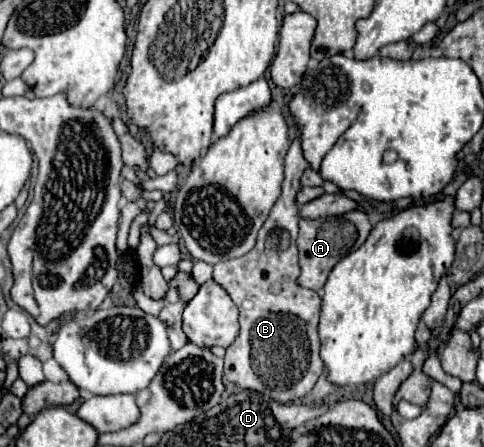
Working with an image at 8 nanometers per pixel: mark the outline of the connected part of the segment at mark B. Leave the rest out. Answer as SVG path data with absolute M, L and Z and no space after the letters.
M295 138L291 142L287 156L285 156L283 192L281 192L279 200L275 202L269 218L261 226L255 248L249 250L241 258L233 258L233 260L215 264L215 272L213 272L213 280L229 294L233 304L239 308L239 326L241 326L239 336L225 350L223 376L243 390L255 390L255 392L271 396L273 400L279 400L283 404L299 402L305 394L311 392L317 378L323 374L323 362L319 358L319 336L317 336L321 298L317 292L299 288L295 284L295 280L299 276L299 264L297 264L297 260L299 260L299 256L297 256L299 206L295 202L295 194L301 188L299 178L307 166L309 166L309 162L303 156L301 140Z

